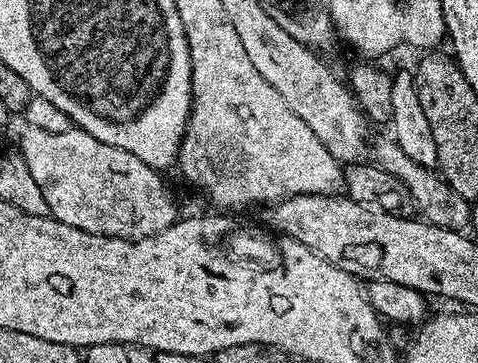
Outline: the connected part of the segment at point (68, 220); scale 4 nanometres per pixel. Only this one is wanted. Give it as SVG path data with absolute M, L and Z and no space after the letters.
M28 127L25 132L18 150L30 165L42 197L46 197L51 218L86 233L119 239L145 239L176 222L176 199L164 184L163 174L146 161L138 161L134 153L106 145L106 141L79 129L48 133Z

